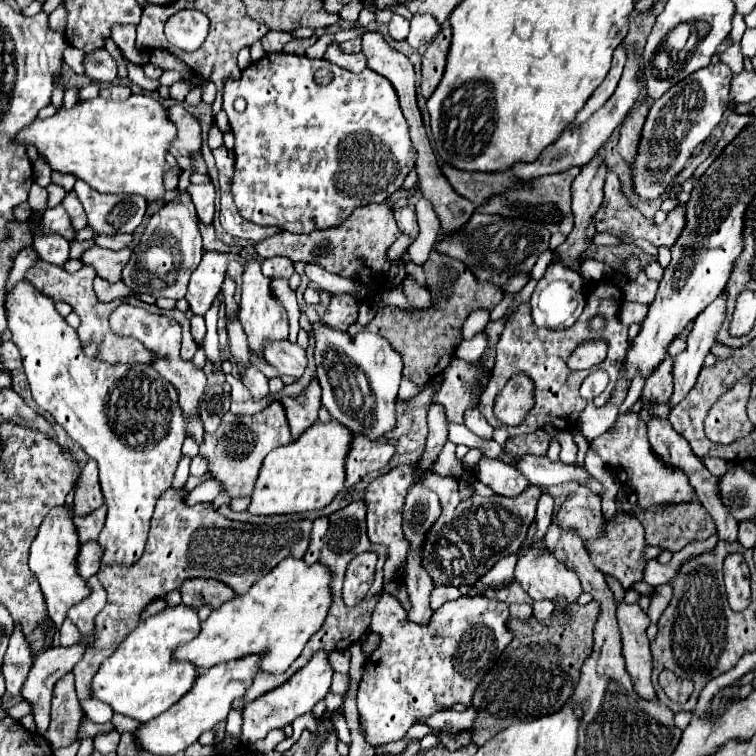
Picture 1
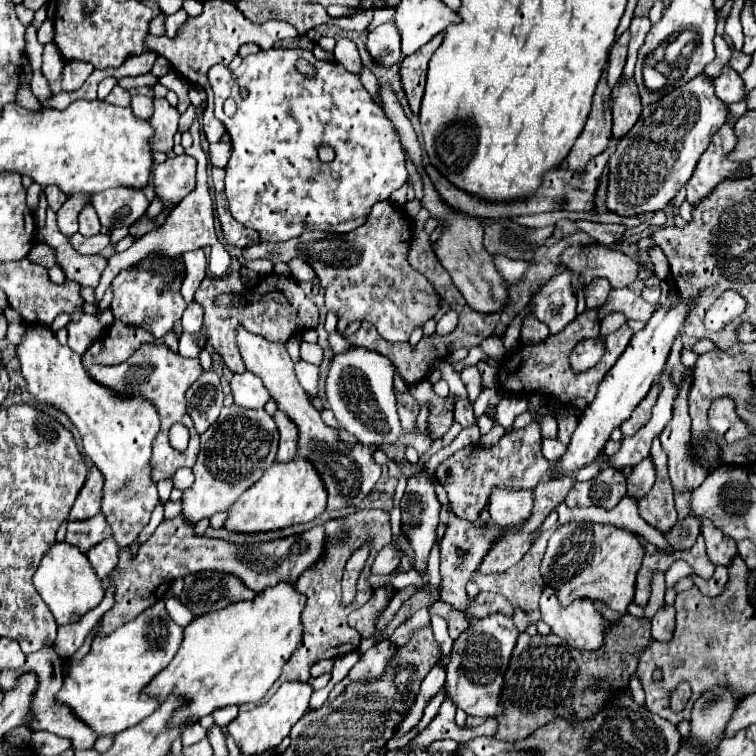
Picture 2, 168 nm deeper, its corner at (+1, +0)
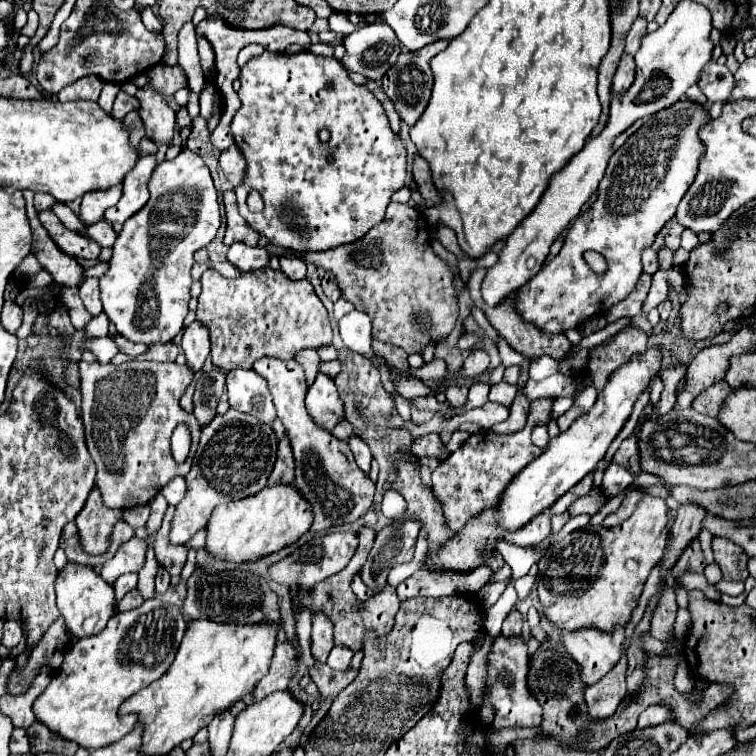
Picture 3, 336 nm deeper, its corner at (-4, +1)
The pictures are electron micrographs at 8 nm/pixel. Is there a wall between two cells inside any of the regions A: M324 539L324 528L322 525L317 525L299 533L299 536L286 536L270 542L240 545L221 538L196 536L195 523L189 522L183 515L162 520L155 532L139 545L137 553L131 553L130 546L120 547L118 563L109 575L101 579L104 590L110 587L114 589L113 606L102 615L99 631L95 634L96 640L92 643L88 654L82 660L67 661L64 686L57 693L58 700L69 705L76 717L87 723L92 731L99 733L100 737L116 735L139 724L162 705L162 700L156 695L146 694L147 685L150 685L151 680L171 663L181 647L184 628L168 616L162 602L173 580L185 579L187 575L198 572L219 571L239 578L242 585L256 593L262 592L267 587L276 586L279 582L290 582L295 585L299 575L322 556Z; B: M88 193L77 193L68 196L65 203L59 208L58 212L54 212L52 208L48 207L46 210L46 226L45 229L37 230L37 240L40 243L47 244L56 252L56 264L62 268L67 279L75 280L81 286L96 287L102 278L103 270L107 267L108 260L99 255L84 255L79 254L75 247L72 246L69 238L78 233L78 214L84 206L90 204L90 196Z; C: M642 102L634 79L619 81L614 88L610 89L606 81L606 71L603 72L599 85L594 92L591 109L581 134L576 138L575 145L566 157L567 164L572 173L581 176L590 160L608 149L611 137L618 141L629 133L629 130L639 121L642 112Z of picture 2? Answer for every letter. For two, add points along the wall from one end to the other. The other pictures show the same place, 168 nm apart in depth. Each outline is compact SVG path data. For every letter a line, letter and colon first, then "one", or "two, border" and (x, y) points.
A: two, border (161, 601), (158, 600), (146, 607), (133, 620), (127, 621), (108, 634), (96, 638)
B: two, border (56, 213), (55, 220), (58, 229), (68, 239)
C: two, border (612, 89), (610, 93), (612, 136)

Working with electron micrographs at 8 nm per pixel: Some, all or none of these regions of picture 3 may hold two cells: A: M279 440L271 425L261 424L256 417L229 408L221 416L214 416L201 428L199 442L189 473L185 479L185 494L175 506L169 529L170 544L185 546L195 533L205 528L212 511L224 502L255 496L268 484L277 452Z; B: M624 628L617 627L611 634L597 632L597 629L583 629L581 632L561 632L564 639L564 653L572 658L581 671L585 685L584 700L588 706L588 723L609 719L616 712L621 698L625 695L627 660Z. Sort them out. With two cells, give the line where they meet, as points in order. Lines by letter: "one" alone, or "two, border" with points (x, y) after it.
A: one
B: two, border (623, 651), (620, 658), (609, 671), (594, 684), (589, 684), (585, 687)

